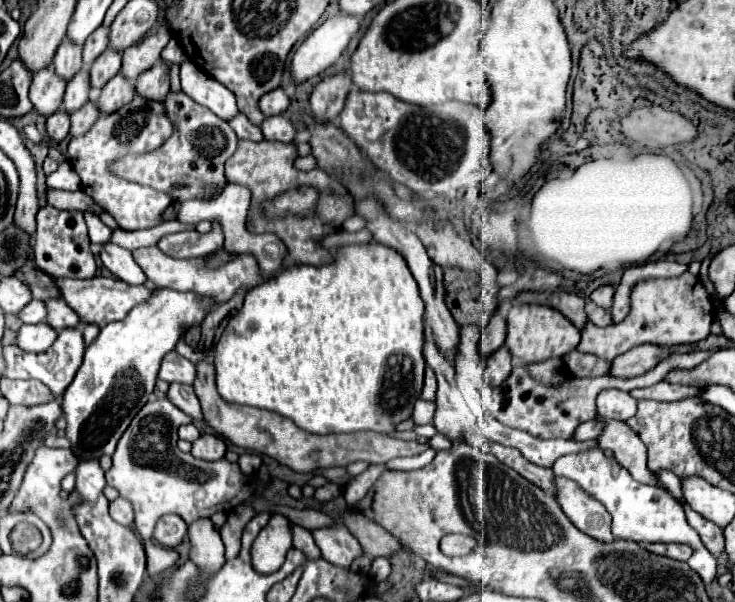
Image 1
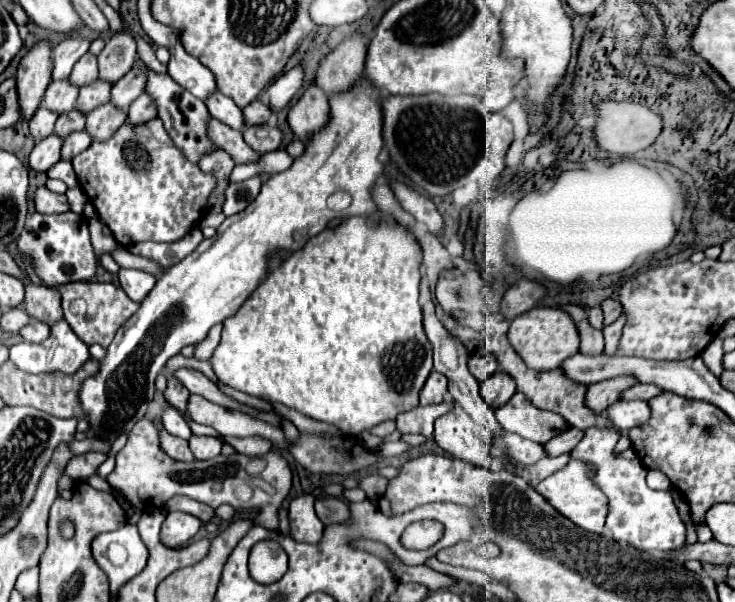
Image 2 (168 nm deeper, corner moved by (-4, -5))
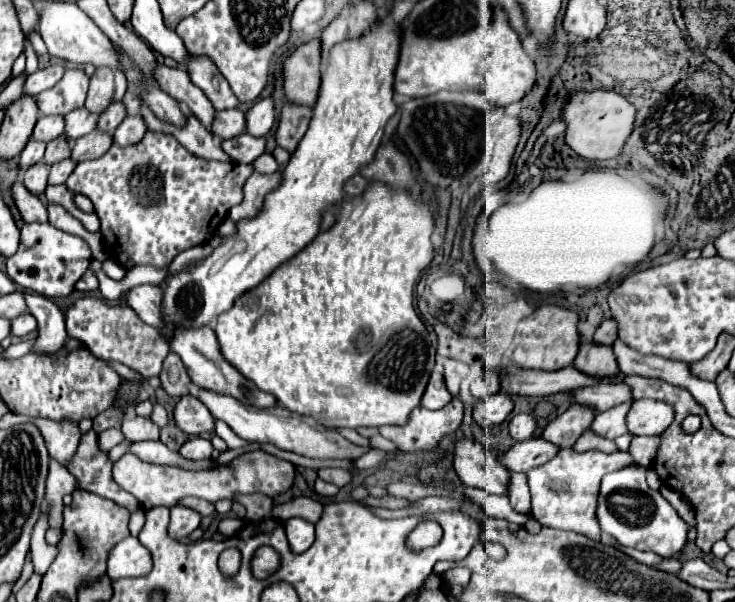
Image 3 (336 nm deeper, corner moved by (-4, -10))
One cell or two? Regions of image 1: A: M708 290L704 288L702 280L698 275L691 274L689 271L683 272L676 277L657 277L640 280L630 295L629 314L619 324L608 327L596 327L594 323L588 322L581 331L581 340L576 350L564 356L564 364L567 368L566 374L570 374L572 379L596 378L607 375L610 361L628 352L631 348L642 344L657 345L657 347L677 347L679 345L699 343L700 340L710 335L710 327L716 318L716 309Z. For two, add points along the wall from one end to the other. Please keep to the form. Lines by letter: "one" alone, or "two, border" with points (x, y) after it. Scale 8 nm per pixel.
A: two, border (576, 349), (597, 355), (609, 361)

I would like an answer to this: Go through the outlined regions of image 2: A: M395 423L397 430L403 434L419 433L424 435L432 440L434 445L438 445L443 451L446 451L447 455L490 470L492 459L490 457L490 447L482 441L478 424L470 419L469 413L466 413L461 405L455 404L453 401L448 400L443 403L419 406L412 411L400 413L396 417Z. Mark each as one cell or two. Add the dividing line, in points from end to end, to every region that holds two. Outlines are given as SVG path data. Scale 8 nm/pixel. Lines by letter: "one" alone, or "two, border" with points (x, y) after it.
A: two, border (452, 401), (451, 409), (434, 423), (432, 439)

